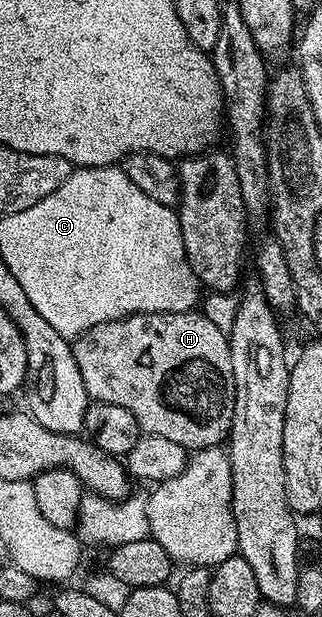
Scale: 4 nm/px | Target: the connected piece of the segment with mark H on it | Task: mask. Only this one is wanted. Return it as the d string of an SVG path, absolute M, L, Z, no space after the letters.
M198 310L182 311L181 313L163 313L161 311L144 311L127 315L123 319L114 319L93 325L84 335L74 340L73 350L77 369L81 369L81 381L85 381L88 400L109 405L121 405L121 409L129 409L133 417L137 417L140 432L166 437L168 441L177 441L177 445L190 449L192 452L204 451L206 447L220 446L230 436L233 421L233 405L235 404L235 386L233 385L233 361L231 360L231 340L228 332L222 327L213 325L209 317Z

